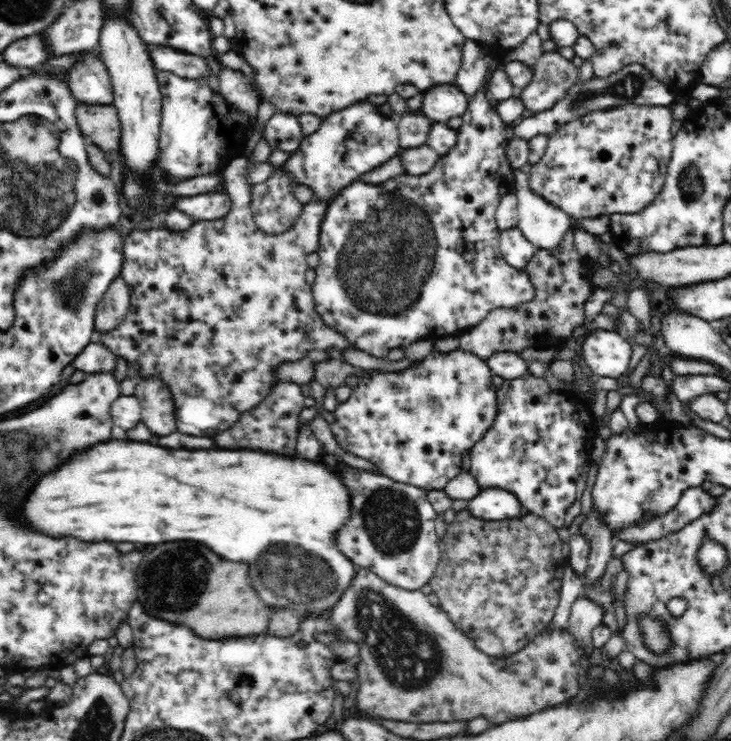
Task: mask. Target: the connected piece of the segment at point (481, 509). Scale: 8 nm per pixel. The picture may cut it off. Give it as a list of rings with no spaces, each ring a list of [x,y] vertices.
[[[481,488],[467,508],[476,518],[484,520],[512,520],[520,518],[525,510],[515,494],[500,488]]]

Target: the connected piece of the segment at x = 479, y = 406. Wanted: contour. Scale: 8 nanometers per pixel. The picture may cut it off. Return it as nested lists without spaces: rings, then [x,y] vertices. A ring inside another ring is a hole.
[[[436,349],[423,358],[421,361],[413,361],[410,366],[401,371],[392,371],[383,373],[381,370],[364,373],[357,379],[352,381],[351,395],[343,404],[337,404],[333,414],[335,421],[330,423],[331,431],[334,433],[336,442],[346,452],[365,458],[374,463],[381,474],[393,478],[396,482],[403,482],[424,488],[428,490],[443,489],[452,478],[456,478],[463,470],[461,458],[470,453],[476,442],[482,440],[482,436],[490,430],[490,426],[494,424],[494,418],[498,414],[498,402],[496,397],[497,387],[492,383],[494,372],[490,367],[490,363],[482,360],[478,355],[464,352],[462,349],[454,350],[454,352],[440,352]]]

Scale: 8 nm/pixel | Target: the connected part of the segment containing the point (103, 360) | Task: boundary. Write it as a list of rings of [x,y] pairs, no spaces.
[[[93,339],[84,350],[74,358],[72,366],[82,372],[114,372],[117,356],[101,342]]]

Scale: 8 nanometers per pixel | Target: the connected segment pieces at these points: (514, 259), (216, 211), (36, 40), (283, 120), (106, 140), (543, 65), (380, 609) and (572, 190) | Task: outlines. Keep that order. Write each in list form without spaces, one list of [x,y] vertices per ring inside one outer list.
[[[517,226],[500,232],[499,245],[504,261],[518,270],[525,270],[539,249],[531,244]]]
[[[226,192],[198,194],[190,197],[178,197],[175,209],[188,214],[194,223],[218,220],[229,213],[231,201]]]
[[[34,33],[32,36],[12,42],[12,48],[4,50],[4,60],[12,66],[36,68],[49,60],[50,53],[44,43],[44,35]]]
[[[276,112],[266,122],[259,136],[263,136],[273,150],[277,149],[289,154],[298,150],[301,141],[306,137],[297,115],[282,112]]]
[[[78,104],[75,110],[82,135],[104,152],[120,152],[122,125],[113,104]]]
[[[557,50],[544,52],[533,66],[532,82],[526,88],[517,91],[519,99],[526,109],[535,113],[552,108],[556,102],[566,96],[567,90],[579,80],[578,70],[572,61],[564,58]]]
[[[356,566],[355,570],[352,584],[342,592],[340,601],[330,610],[329,618],[348,641],[359,647],[360,662],[356,665],[358,687],[353,694],[356,694],[362,716],[417,723],[469,721],[483,716],[490,724],[498,725],[546,710],[548,706],[558,706],[578,694],[579,673],[583,669],[585,655],[568,628],[542,630],[516,654],[505,659],[491,658],[454,627],[440,606],[432,606],[420,589],[404,590],[392,586],[369,568]]]
[[[624,104],[618,108],[590,111],[586,116],[580,116],[557,128],[555,134],[548,137],[548,148],[544,156],[541,161],[532,165],[530,174],[527,174],[528,185],[532,193],[579,221],[605,214],[635,215],[646,209],[664,187],[673,148],[673,120],[672,105]]]

